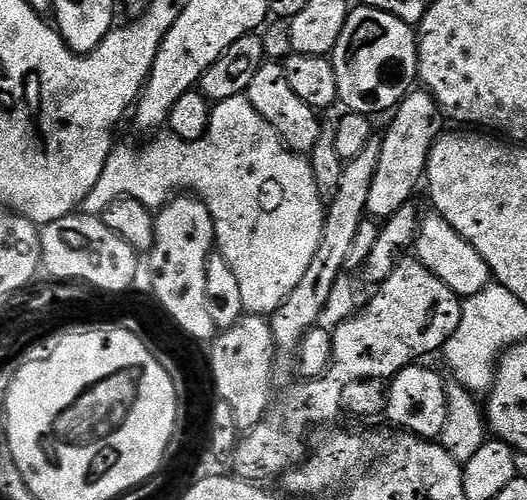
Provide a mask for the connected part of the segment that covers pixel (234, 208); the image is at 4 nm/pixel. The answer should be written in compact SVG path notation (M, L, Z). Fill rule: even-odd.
M242 93L213 104L204 138L189 143L173 133L162 134L143 147L115 146L104 165L104 173L100 173L100 181L92 185L92 193L88 193L82 202L81 210L98 217L116 199L123 197L140 201L151 209L161 209L175 198L179 190L178 175L182 175L182 183L186 186L183 188L201 199L208 213L212 213L216 251L224 257L224 261L228 261L240 285L244 309L251 315L273 315L292 289L300 285L304 273L308 273L308 265L312 265L312 257L316 257L316 249L322 240L324 204L316 189L316 177L309 158L291 151L276 129L272 129L272 125L268 125L256 109L252 109L249 99Z

